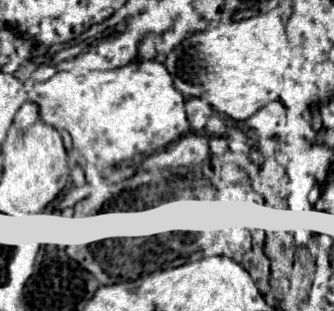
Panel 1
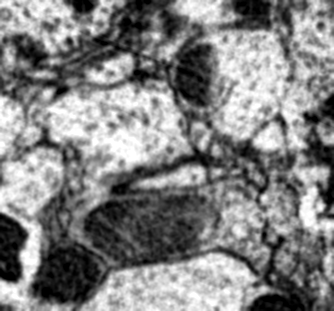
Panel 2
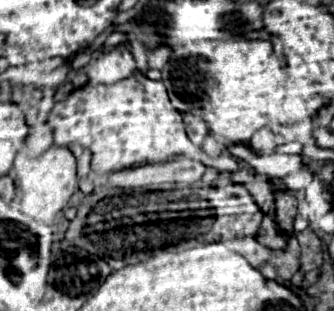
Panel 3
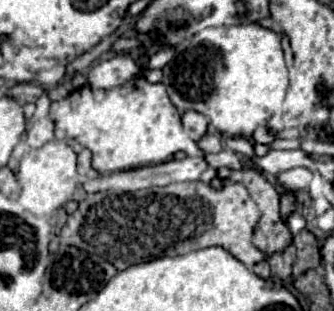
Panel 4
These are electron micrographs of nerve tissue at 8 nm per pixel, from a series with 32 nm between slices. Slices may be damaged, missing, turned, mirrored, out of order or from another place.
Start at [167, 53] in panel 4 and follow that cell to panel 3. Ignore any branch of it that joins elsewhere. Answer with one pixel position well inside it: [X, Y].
[157, 61]

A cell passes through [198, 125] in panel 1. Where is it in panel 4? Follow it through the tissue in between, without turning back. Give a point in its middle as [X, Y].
[196, 125]

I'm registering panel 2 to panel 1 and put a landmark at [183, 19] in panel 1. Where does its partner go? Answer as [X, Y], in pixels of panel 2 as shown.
[184, 26]

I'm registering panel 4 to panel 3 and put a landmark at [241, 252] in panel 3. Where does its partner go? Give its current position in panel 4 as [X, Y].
[239, 255]

